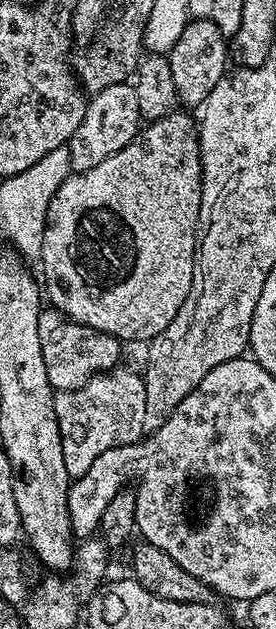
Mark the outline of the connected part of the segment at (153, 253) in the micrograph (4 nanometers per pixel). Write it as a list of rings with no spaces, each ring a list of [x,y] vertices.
[[[170,111],[157,121],[151,121],[141,130],[141,139],[135,139],[129,145],[125,145],[119,153],[96,163],[91,169],[71,172],[65,181],[62,181],[50,199],[50,205],[46,211],[46,230],[42,236],[42,277],[44,282],[44,293],[49,304],[59,314],[65,315],[69,320],[78,321],[87,325],[89,329],[99,329],[101,333],[110,333],[117,337],[119,342],[142,341],[149,342],[172,319],[176,319],[176,311],[184,303],[188,291],[192,287],[192,275],[194,274],[194,250],[196,248],[196,209],[182,198],[182,160],[186,157],[186,140],[193,138],[196,133],[196,125],[182,113]]]

